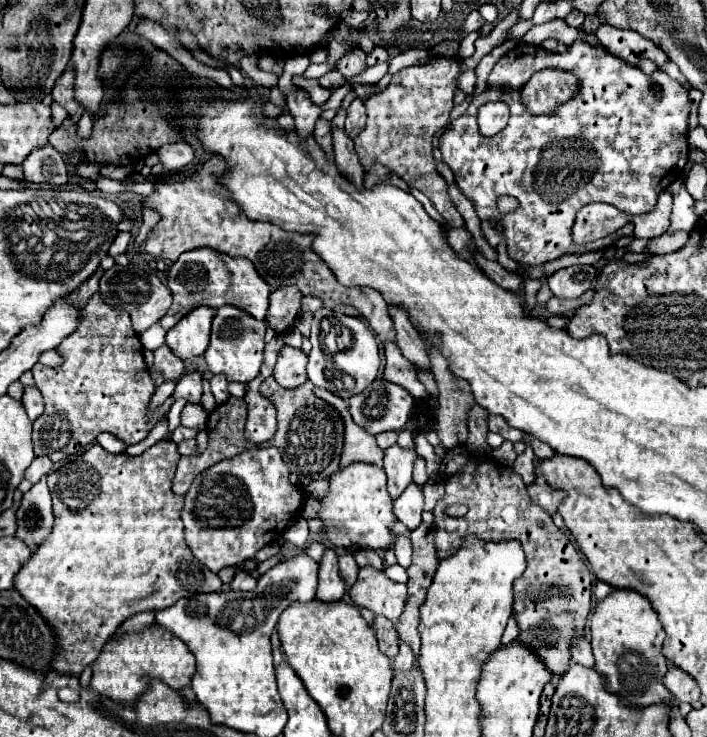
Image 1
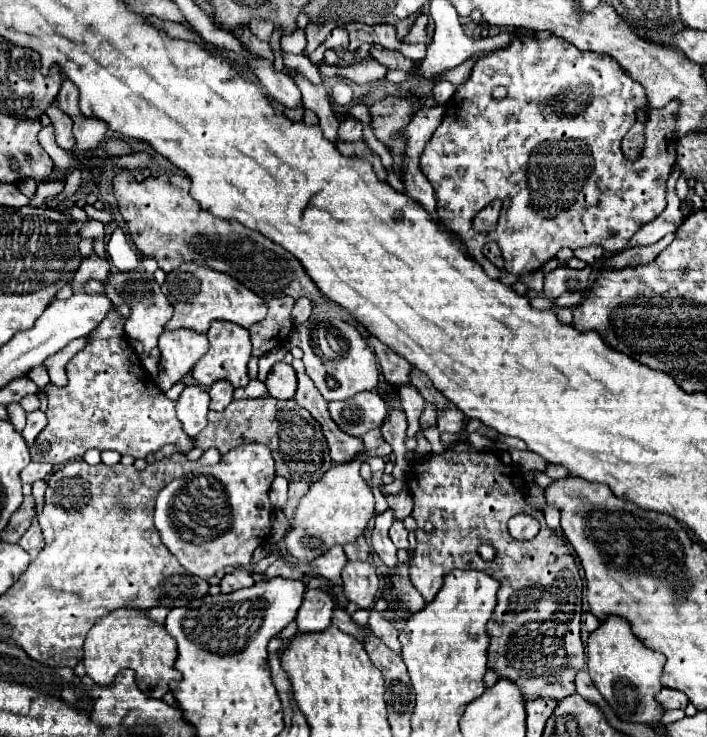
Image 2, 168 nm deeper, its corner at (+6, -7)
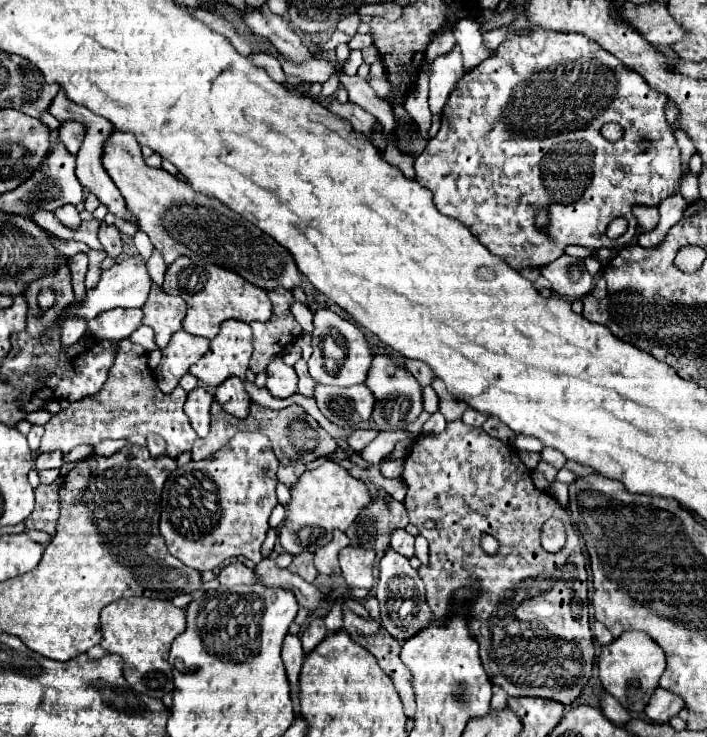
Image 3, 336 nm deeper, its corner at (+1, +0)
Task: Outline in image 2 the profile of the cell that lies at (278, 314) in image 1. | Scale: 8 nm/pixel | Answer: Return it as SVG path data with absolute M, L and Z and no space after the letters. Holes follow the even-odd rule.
M272 298L268 302L268 316L250 328L252 354L262 356L276 346L282 346L292 332L292 298Z

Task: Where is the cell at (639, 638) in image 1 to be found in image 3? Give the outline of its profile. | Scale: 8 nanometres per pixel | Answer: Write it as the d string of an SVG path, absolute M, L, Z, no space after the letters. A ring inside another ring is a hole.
M625 633L613 639L609 645L603 645L599 653L599 679L603 683L603 689L611 693L631 713L641 713L645 709L653 691L659 687L659 677L663 669L663 649L647 633Z

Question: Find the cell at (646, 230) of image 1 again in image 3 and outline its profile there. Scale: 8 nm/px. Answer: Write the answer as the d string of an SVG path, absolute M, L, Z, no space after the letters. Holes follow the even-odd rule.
M635 205L633 209L635 219L639 221L639 229L641 231L653 231L659 223L659 211L655 207L643 207L643 205Z

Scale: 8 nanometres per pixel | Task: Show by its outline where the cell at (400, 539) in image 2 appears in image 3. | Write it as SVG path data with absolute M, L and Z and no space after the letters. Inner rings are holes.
M405 529L403 531L393 531L391 533L391 547L405 555L405 557L413 557L413 535L409 535Z

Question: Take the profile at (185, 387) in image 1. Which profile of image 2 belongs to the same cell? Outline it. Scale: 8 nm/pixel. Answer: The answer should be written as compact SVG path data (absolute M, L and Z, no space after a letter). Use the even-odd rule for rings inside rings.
M186 386L180 400L176 402L176 414L178 420L184 426L184 432L188 436L196 436L200 430L206 426L206 416L208 416L208 392L200 386Z

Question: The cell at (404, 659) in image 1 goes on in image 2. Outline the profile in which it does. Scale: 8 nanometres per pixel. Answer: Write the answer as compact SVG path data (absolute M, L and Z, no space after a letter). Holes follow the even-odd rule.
M372 610L370 620L368 620L368 626L370 626L370 630L372 630L378 638L382 638L382 642L386 642L386 646L390 646L392 650L398 650L398 654L400 654L398 630L396 630L396 626L394 626L392 622L384 620L384 616L382 616L380 612Z

